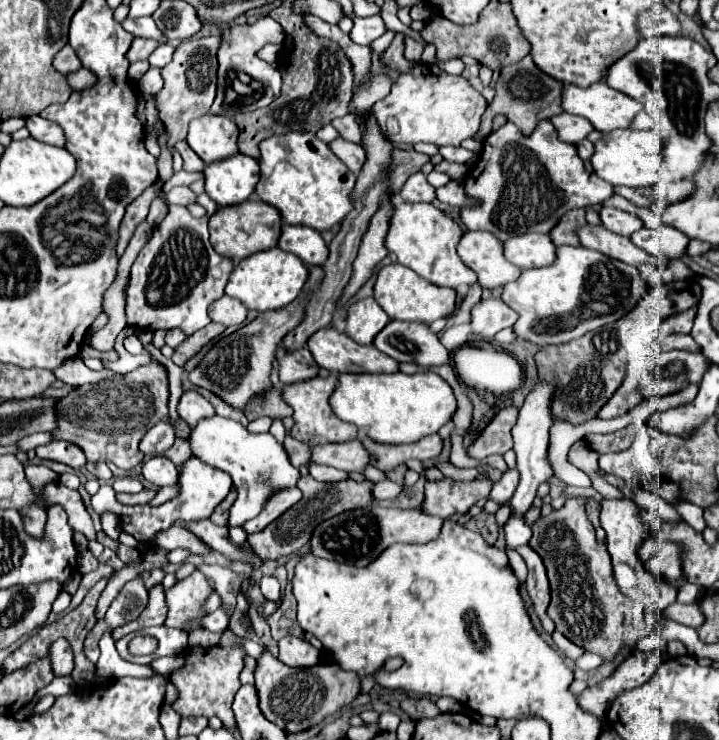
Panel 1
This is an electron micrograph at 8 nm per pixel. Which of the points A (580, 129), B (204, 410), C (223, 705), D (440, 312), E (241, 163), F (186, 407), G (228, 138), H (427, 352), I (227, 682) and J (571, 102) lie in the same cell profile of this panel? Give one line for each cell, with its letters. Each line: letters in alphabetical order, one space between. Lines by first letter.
A
B F
C I
D
E
G
H
J

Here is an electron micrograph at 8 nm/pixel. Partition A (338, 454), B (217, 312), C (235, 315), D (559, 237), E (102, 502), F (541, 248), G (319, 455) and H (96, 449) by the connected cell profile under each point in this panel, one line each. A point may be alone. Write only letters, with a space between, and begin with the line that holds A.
A G
B C
D
E
F
H

